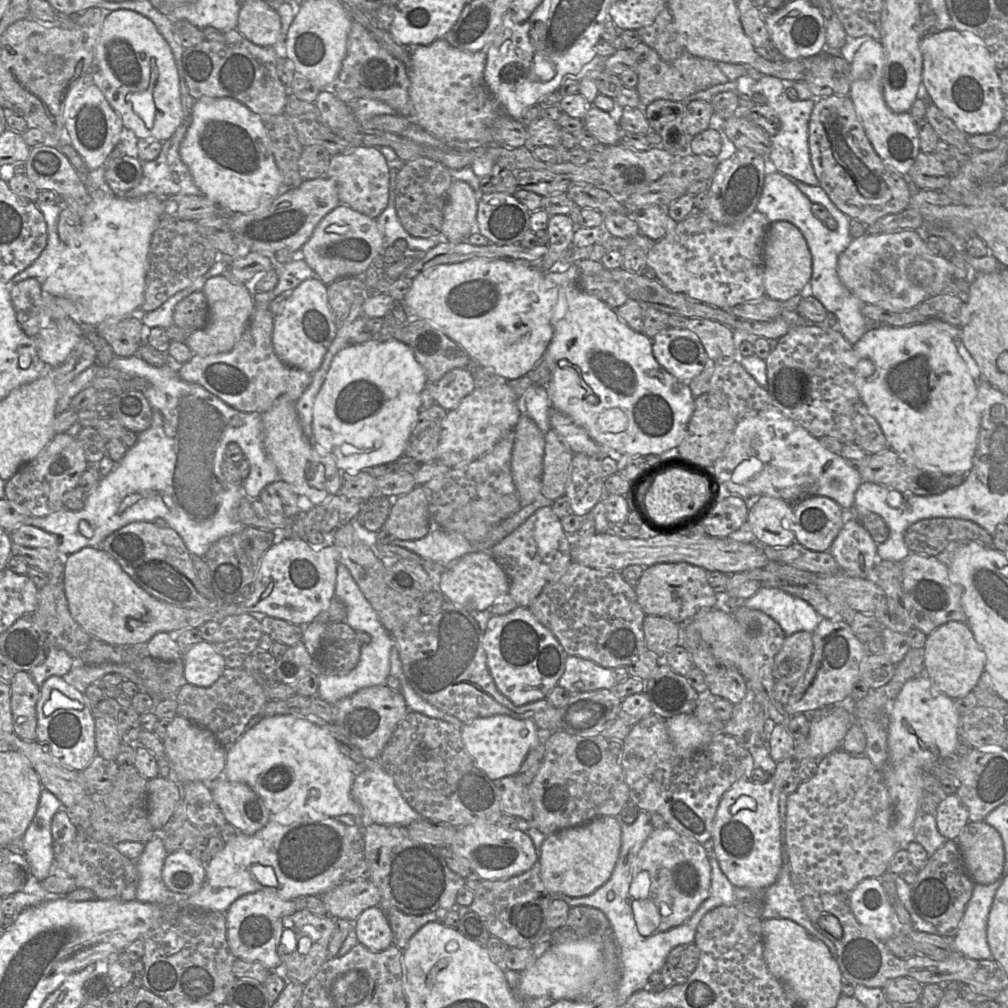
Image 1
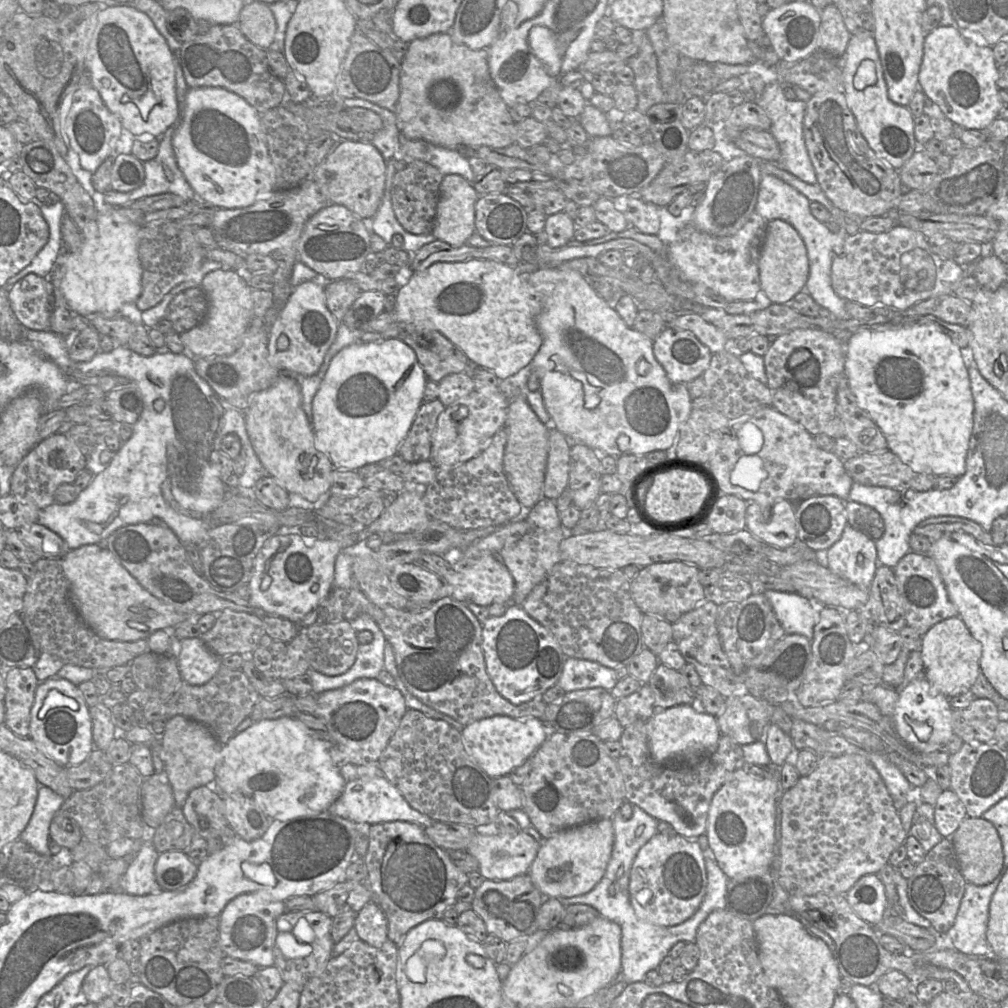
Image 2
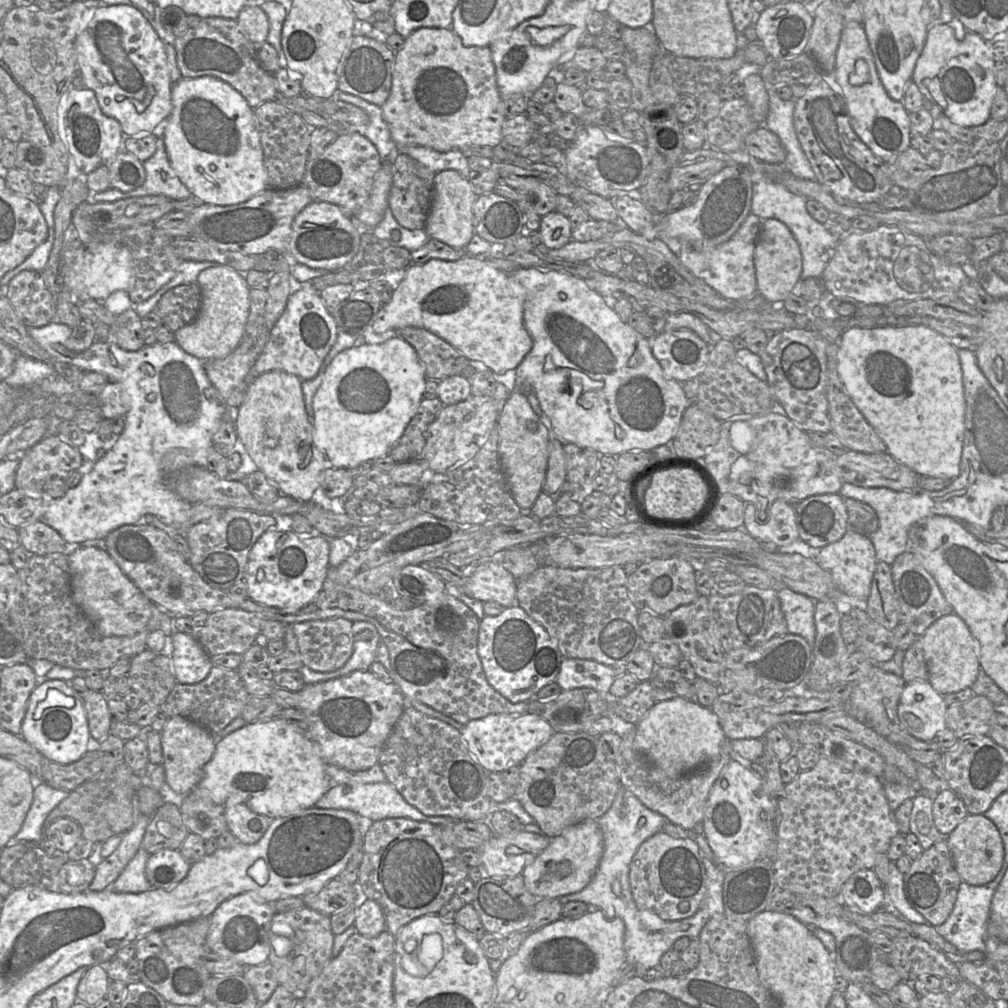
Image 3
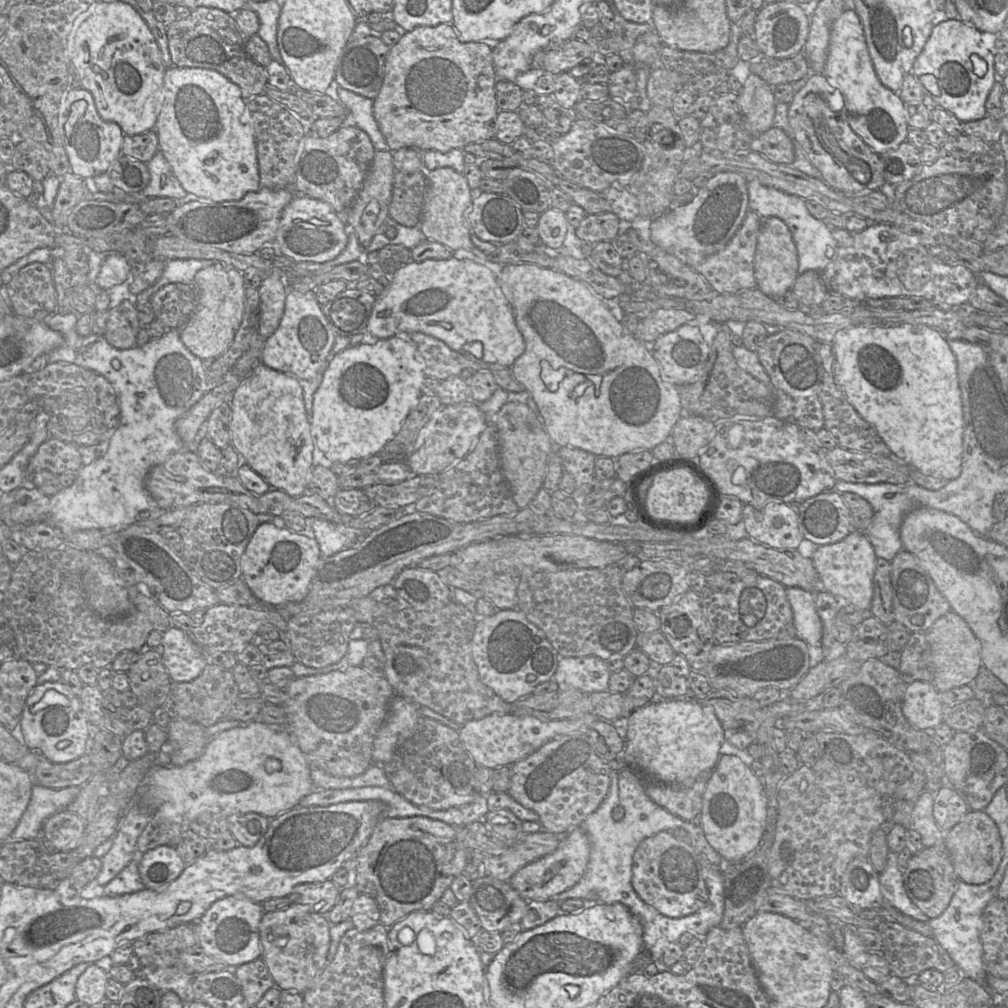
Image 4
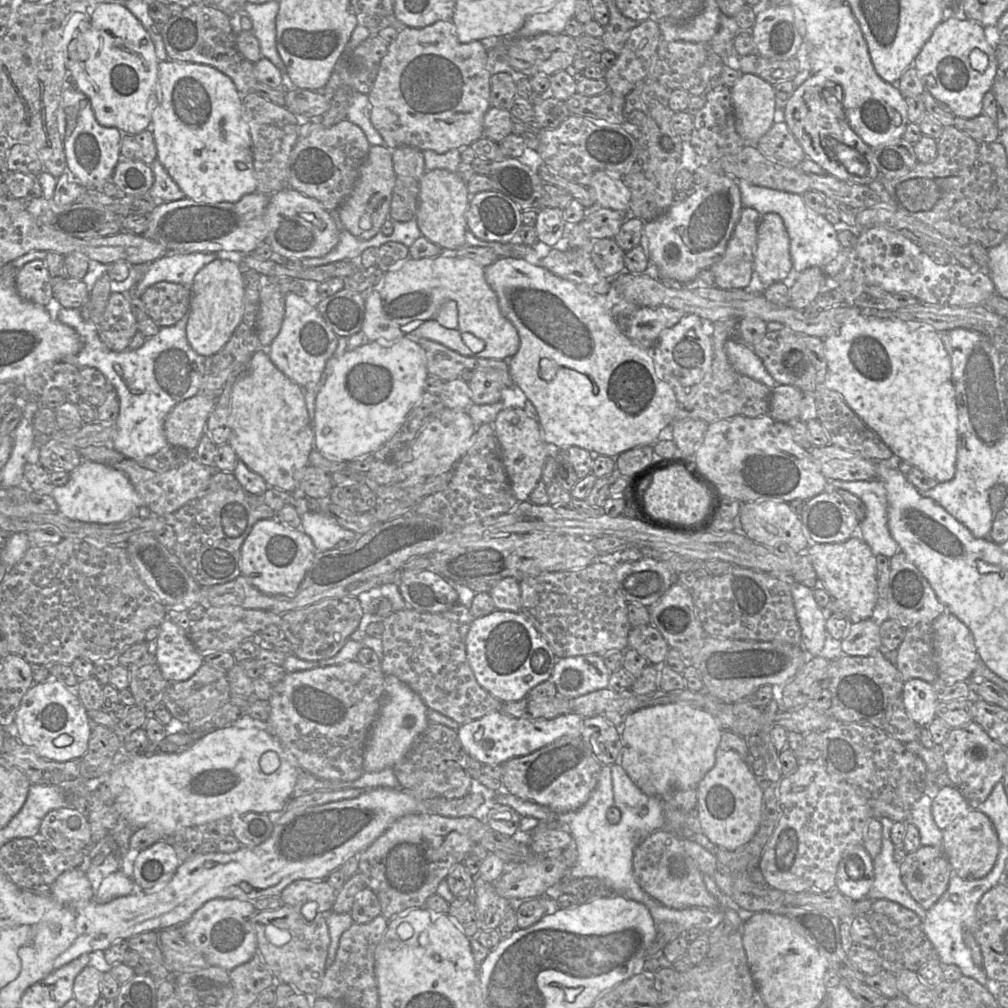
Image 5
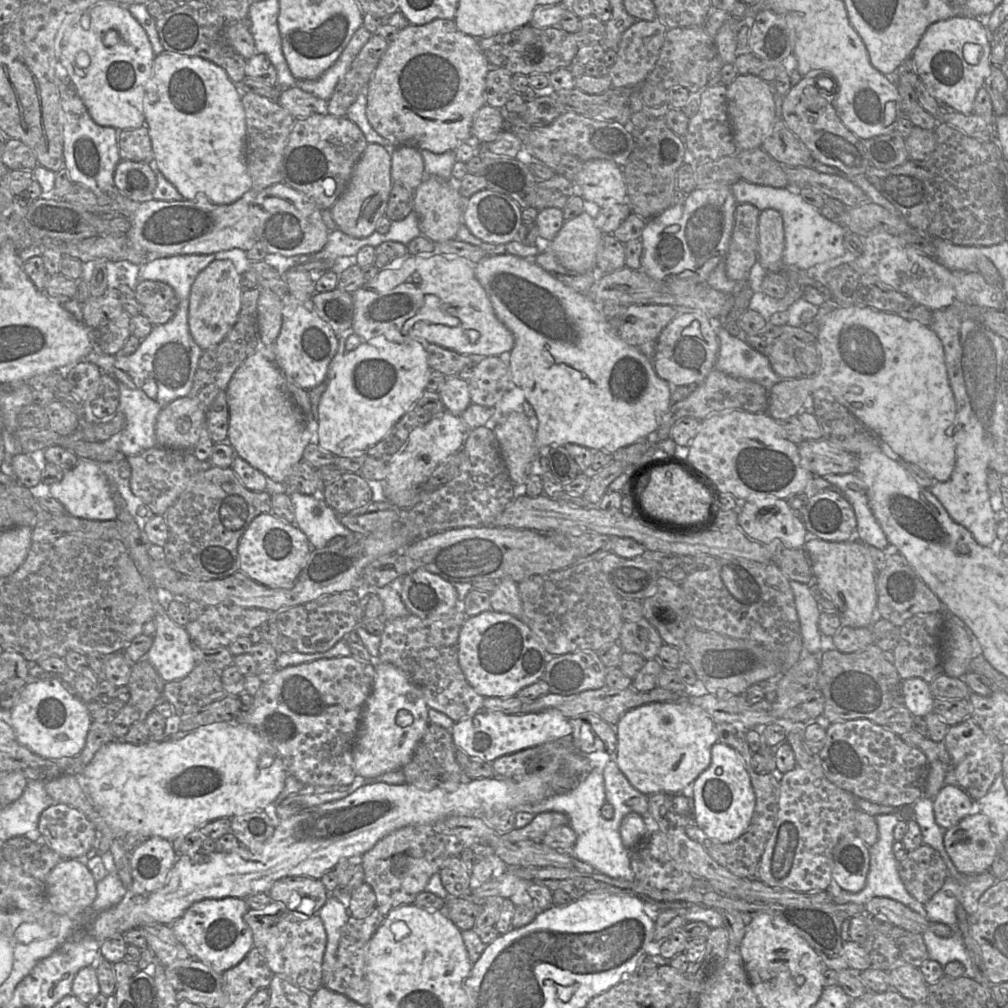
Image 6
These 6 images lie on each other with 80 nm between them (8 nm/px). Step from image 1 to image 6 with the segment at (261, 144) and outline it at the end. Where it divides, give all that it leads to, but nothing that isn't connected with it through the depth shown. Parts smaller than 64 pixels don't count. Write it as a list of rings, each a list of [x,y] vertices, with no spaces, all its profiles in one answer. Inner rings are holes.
[[[163,51],[153,59],[143,107],[158,169],[183,199],[205,196],[214,204],[231,204],[252,189],[245,155],[246,121],[241,93],[224,69],[199,56]]]

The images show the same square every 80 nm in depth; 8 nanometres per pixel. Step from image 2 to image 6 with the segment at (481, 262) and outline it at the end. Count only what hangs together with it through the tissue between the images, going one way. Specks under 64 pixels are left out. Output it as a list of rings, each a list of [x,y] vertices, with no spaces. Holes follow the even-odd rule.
[[[431,253],[410,255],[399,269],[379,270],[377,276],[352,294],[354,317],[352,331],[363,341],[378,336],[404,343],[412,338],[426,341],[455,351],[461,355],[499,356],[514,346],[511,331],[497,318],[492,304],[475,276],[476,263],[457,255]]]

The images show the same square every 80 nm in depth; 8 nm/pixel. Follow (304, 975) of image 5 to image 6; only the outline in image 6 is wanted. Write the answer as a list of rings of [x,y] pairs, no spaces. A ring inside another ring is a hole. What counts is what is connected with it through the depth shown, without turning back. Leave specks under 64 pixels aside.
[[[270,902],[262,909],[249,909],[244,921],[250,927],[253,944],[265,957],[273,974],[286,977],[293,985],[313,994],[322,985],[322,962],[327,943],[326,930],[318,915],[303,915],[290,911],[283,903]]]

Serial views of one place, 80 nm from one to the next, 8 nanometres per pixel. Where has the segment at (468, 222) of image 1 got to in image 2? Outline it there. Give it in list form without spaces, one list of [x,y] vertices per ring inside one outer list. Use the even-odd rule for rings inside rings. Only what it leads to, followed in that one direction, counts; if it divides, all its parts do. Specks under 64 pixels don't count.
[[[457,174],[444,175],[431,234],[453,247],[467,243],[475,230],[475,204],[479,194]]]

